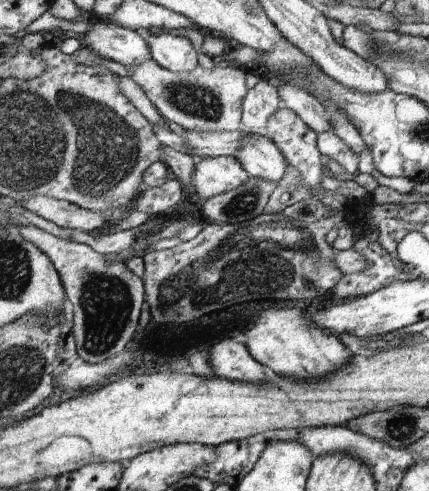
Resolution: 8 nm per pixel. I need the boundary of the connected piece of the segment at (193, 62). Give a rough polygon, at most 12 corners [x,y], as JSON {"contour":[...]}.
{"contour":[[143,31],[154,60],[194,72],[199,52],[185,37]]}

